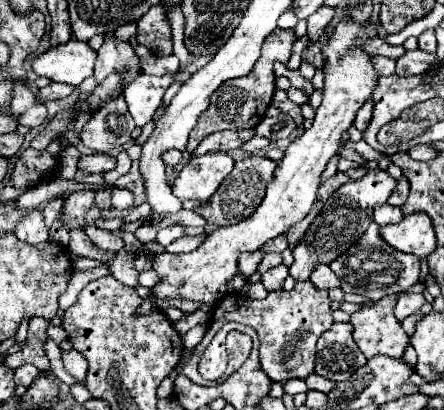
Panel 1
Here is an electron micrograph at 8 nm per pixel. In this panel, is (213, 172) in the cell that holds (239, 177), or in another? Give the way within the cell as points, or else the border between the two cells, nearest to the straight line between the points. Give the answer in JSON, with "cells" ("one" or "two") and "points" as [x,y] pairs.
{"cells":"two","points":[[195,211],[197,207],[208,203],[208,200],[212,199],[214,192],[218,191],[224,178],[234,169],[235,163]]}

